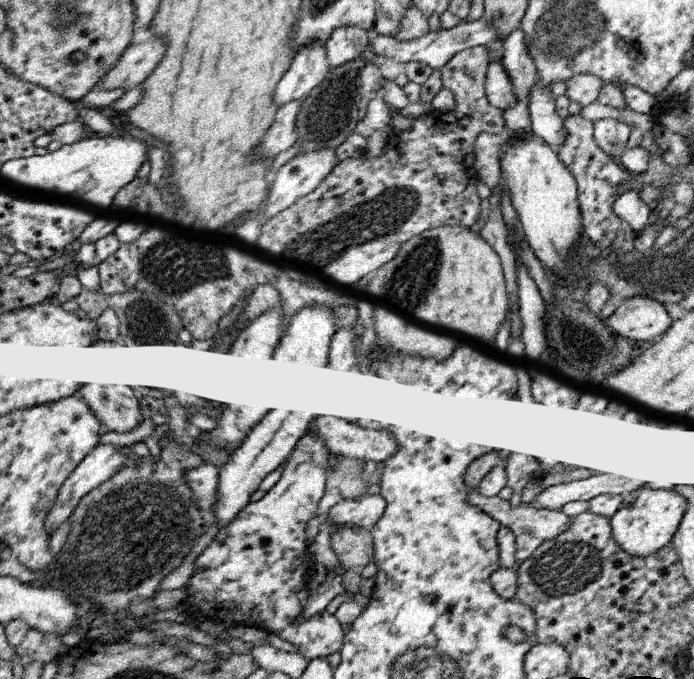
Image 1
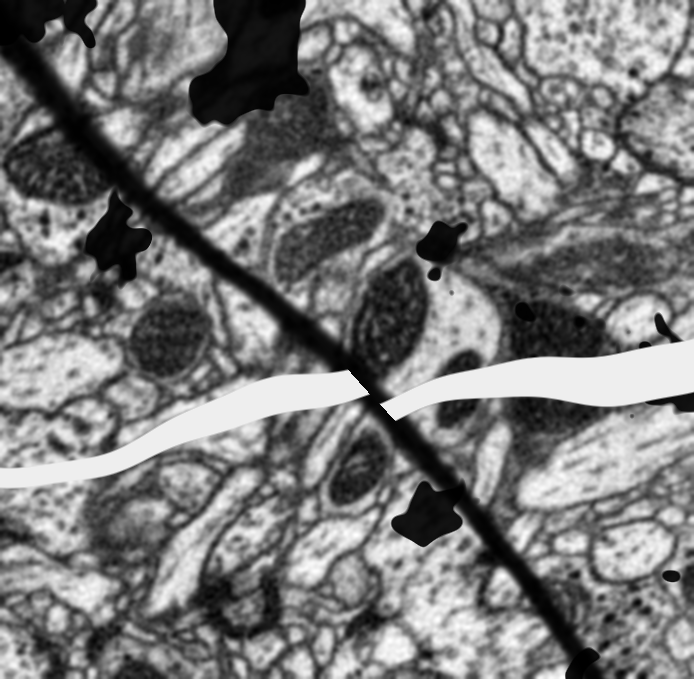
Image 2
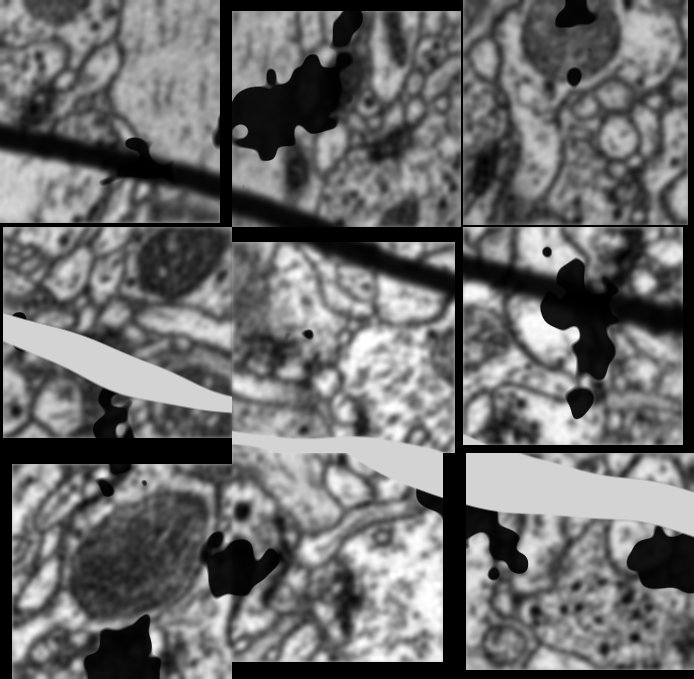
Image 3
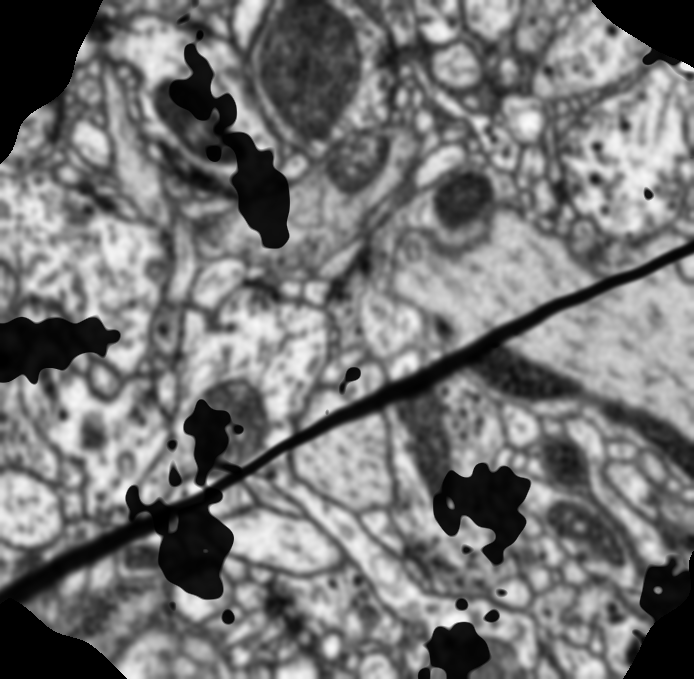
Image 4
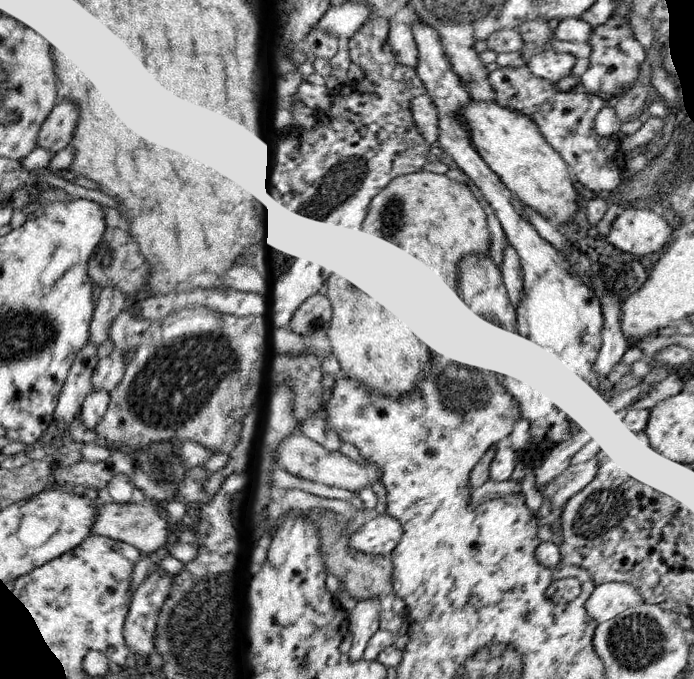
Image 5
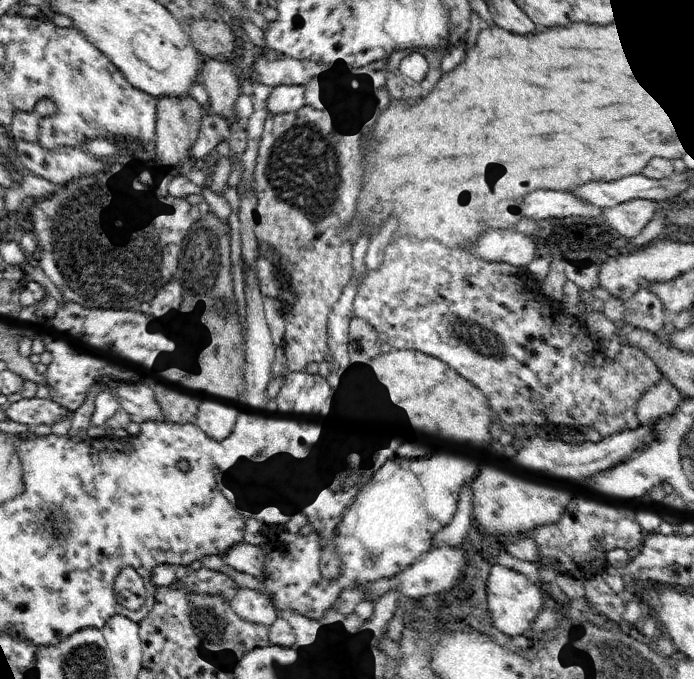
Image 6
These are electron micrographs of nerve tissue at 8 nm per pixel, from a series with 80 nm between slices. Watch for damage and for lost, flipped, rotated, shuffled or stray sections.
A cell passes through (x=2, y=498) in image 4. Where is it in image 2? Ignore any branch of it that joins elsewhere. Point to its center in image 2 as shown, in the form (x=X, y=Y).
(x=629, y=551)

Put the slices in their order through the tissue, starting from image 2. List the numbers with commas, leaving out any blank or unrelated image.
2, 1, 5, 6, 3, 4

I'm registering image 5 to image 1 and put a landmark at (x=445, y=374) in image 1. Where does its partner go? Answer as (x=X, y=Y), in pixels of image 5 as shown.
(x=427, y=423)

